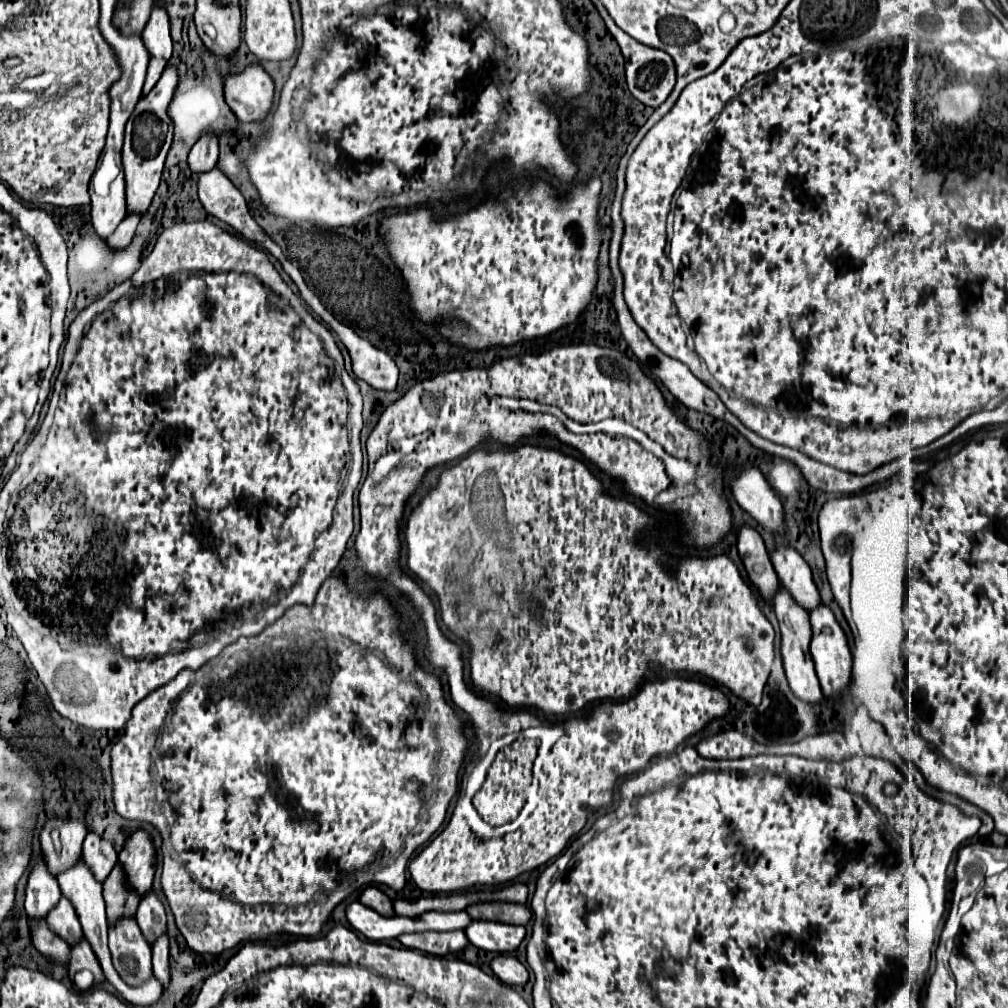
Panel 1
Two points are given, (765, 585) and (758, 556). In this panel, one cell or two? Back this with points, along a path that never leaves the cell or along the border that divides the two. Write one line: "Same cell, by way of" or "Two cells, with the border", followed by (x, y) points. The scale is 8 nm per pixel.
Same cell, by way of (768, 571)

